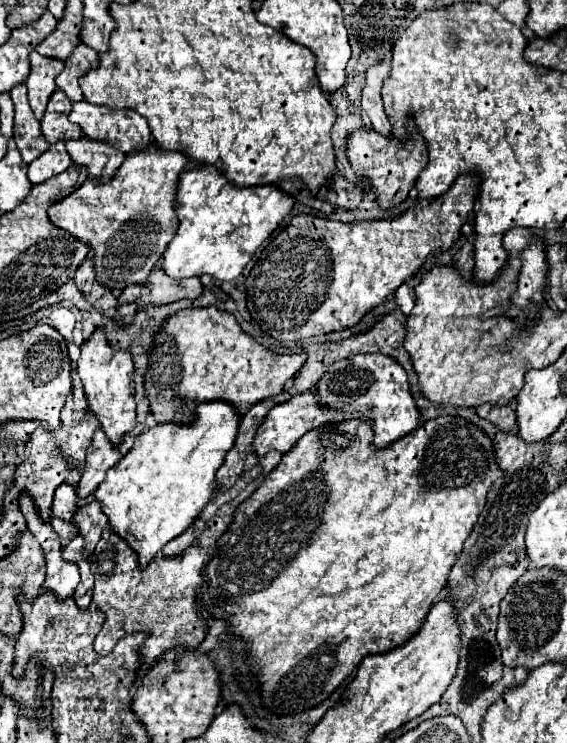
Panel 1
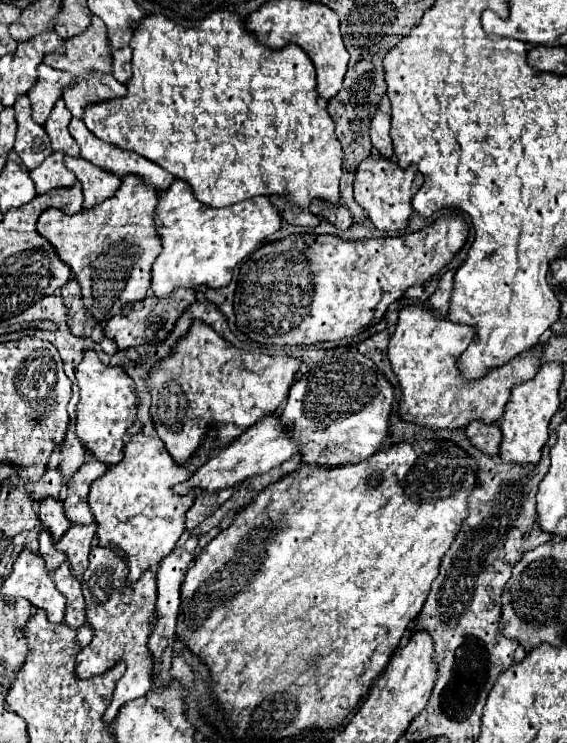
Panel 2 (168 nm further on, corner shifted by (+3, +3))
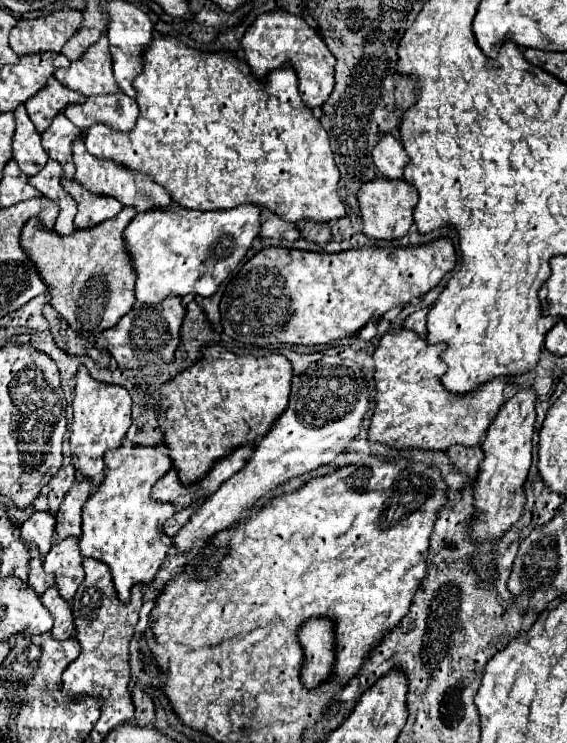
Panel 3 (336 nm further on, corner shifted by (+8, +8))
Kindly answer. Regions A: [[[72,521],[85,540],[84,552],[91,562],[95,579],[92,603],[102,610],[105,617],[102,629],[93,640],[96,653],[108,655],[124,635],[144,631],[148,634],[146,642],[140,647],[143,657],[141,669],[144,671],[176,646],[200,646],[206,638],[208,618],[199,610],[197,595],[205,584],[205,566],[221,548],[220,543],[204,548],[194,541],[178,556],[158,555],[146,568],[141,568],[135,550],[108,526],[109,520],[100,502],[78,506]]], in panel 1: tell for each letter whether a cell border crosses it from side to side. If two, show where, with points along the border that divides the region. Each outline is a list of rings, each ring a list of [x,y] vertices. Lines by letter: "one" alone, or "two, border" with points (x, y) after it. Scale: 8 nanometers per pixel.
A: two, border (107, 526), (101, 531), (100, 537), (91, 551), (91, 555)

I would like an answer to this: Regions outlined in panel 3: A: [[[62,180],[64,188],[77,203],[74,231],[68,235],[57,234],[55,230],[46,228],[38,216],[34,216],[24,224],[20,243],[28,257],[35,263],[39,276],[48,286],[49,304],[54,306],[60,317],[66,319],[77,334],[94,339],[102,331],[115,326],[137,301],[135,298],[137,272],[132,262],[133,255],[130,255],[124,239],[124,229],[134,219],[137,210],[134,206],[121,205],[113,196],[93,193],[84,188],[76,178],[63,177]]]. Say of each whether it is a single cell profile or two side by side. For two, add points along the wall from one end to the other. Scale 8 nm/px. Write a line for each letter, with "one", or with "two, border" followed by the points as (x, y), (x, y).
A: two, border (123, 206), (114, 217), (109, 217), (94, 225), (75, 227)

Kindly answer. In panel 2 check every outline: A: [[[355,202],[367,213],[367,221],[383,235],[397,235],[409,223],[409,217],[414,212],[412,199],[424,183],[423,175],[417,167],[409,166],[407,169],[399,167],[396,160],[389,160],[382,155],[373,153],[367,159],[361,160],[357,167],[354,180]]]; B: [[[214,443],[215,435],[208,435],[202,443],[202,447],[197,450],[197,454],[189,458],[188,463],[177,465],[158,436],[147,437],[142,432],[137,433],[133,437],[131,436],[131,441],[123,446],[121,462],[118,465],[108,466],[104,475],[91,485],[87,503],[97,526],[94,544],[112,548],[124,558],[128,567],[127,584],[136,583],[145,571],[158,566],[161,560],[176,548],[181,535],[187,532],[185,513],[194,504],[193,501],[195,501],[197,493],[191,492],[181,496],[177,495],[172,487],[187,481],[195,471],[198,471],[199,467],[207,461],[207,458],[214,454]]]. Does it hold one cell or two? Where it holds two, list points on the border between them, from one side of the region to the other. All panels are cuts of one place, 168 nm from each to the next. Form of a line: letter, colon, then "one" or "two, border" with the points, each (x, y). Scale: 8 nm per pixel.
A: one
B: one

